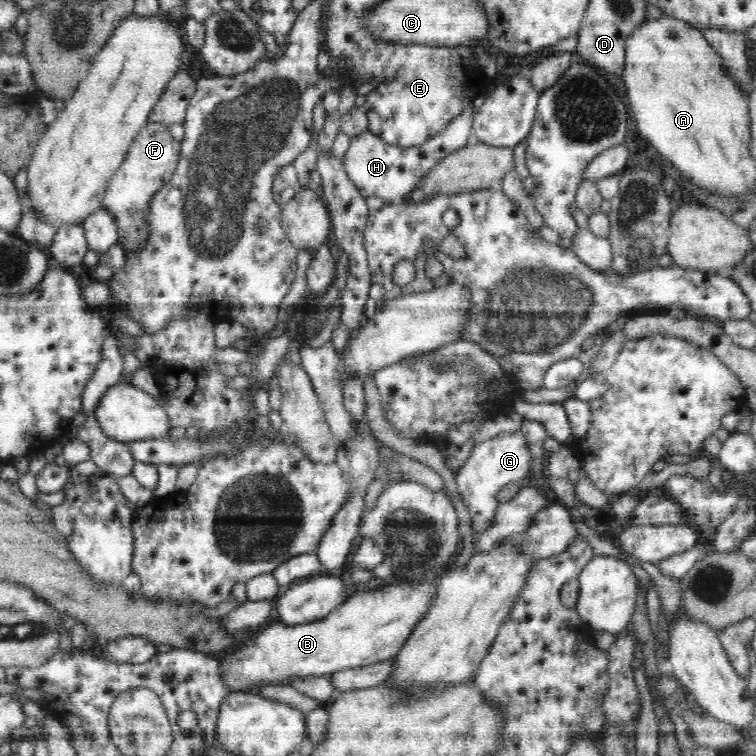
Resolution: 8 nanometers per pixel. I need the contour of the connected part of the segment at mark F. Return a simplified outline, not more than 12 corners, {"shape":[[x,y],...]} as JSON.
{"shape":[[148,122],[110,178],[102,207],[118,244],[147,241],[151,198],[174,176],[180,141]]}

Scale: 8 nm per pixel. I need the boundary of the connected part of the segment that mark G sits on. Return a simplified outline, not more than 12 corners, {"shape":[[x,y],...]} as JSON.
{"shape":[[522,431],[473,448],[456,489],[474,533],[492,524],[502,485],[525,483],[532,453]]}

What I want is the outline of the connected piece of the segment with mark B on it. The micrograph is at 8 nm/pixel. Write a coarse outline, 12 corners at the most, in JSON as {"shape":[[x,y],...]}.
{"shape":[[372,583],[229,651],[229,691],[393,660],[436,584]]}

